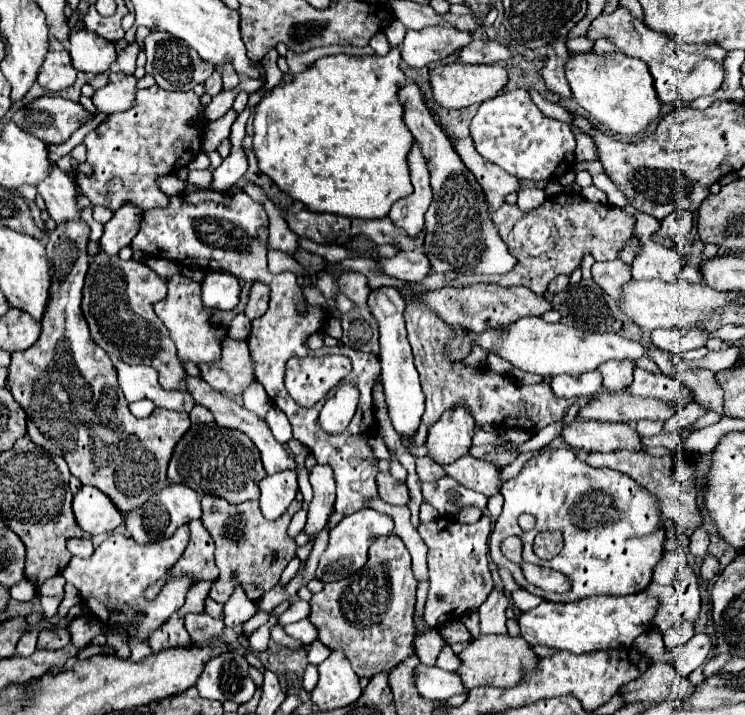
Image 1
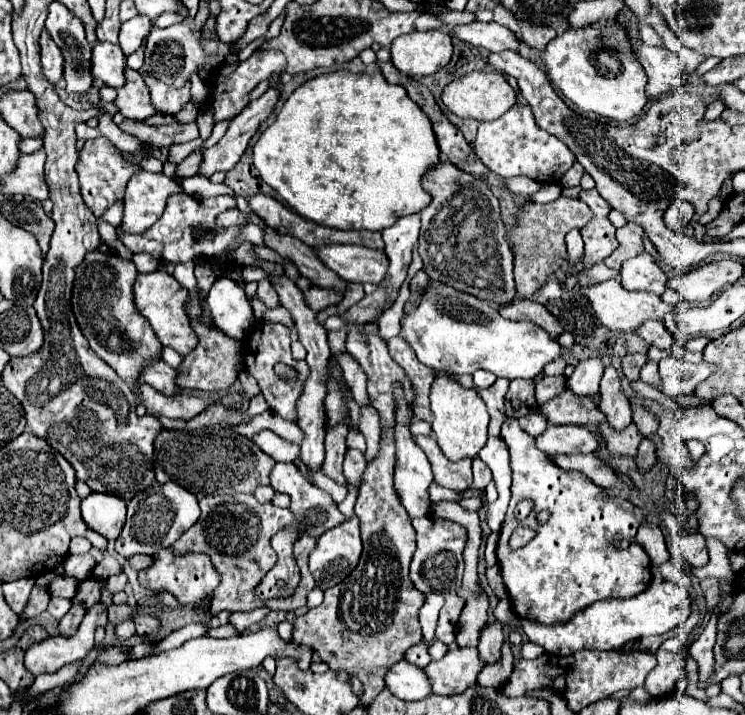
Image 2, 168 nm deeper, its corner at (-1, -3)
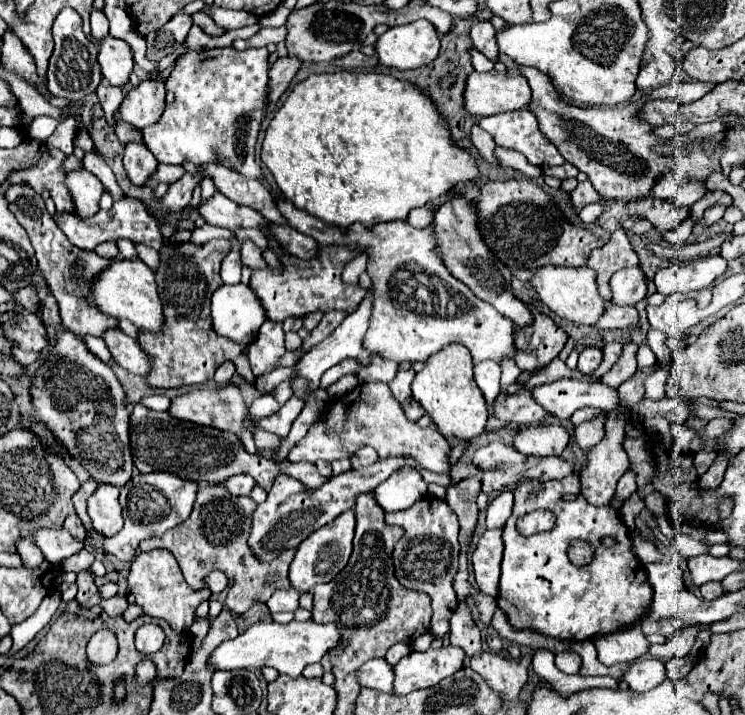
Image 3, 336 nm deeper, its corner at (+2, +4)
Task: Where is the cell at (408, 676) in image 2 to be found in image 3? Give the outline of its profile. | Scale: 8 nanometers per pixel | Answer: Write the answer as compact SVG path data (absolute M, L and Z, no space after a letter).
M383 658L367 660L367 664L361 664L357 670L357 682L365 688L391 694L391 680L391 664L387 664Z

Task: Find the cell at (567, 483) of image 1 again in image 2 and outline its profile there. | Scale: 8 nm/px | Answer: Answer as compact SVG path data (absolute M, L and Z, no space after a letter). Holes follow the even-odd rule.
M508 417L504 421L500 437L504 439L504 443L510 449L512 499L510 499L510 507L506 513L506 521L500 529L496 553L498 553L498 563L502 569L502 579L510 593L516 615L520 615L524 619L542 621L542 623L564 623L570 617L574 617L576 611L588 607L594 601L612 599L612 597L634 597L634 595L642 593L652 581L650 557L646 555L644 547L636 541L638 527L646 521L644 513L626 499L610 497L602 487L598 487L596 483L590 483L590 479L584 473L560 469L552 461L552 455L548 455L536 447L536 439L518 425L516 417ZM522 499L530 499L534 503L534 509L526 519L516 521L512 511L514 511L516 503ZM542 509L550 511L550 519L544 525L540 525L536 521L536 513ZM516 527L528 527L528 529L536 531L536 537L526 547L512 551L508 547L508 539ZM622 539L628 539L630 547L616 549L616 543Z

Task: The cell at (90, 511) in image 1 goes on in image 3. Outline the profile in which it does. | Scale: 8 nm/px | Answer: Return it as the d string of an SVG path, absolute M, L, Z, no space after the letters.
M101 484L97 492L89 498L89 516L93 528L103 536L113 536L123 528L121 504L119 504L119 488Z

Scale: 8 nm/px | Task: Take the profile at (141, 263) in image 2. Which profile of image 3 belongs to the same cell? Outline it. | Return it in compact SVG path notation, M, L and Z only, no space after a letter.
M115 240L115 244L119 248L121 258L137 258L137 252L135 252L135 246L131 240Z

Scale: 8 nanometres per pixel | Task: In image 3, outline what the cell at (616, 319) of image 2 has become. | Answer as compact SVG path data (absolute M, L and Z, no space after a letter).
M543 266L535 270L535 274L529 278L529 284L537 292L539 300L551 312L555 312L559 318L565 318L577 324L595 324L595 320L599 318L599 312L603 312L605 308L605 302L595 288L595 272L591 272L591 268L587 266L583 268Z

